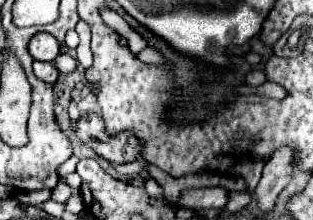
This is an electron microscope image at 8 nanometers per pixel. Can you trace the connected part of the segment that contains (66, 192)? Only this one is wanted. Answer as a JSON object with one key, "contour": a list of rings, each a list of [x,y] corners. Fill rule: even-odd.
{"contour":[[[61,179],[59,185],[51,191],[51,201],[61,201],[61,203],[65,203],[71,193],[77,193],[77,191],[73,191],[71,187],[67,187],[67,183]]]}

